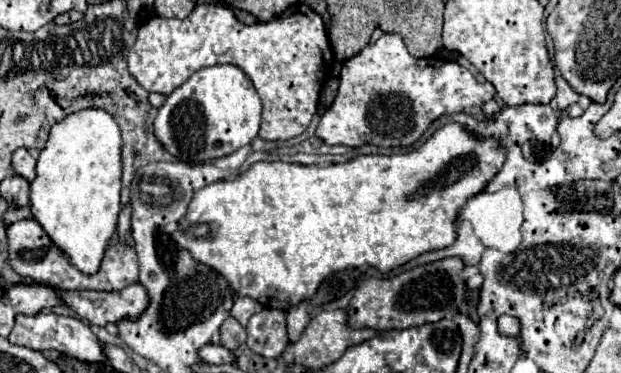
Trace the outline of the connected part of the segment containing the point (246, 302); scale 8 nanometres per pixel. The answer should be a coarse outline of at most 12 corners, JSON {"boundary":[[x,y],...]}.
{"boundary":[[238,297],[232,315],[246,326],[248,319],[260,309],[250,297]]}

